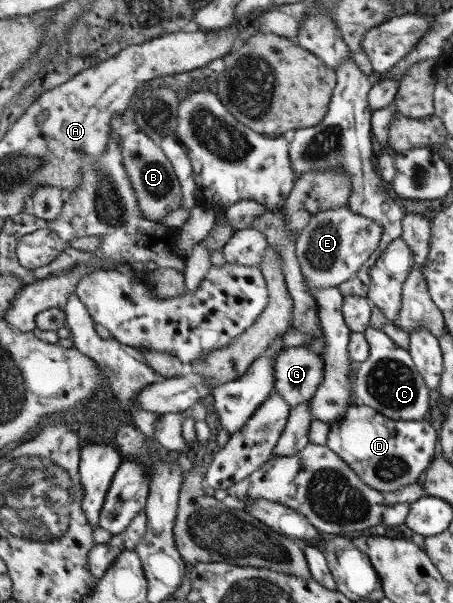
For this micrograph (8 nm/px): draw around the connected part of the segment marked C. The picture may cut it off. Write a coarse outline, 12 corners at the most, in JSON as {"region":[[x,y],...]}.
{"region":[[381,329],[352,384],[359,404],[389,419],[427,419],[428,388]]}

